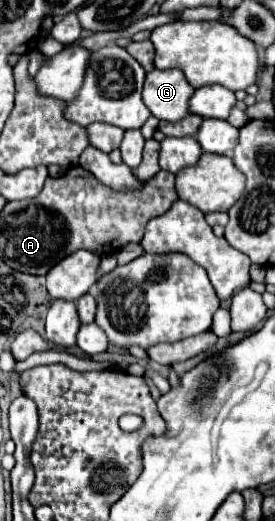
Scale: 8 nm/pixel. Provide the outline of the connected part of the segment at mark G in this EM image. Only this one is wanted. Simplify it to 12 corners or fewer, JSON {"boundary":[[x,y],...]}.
{"boundary":[[182,70],[146,74],[142,98],[158,120],[188,114],[194,88]]}

